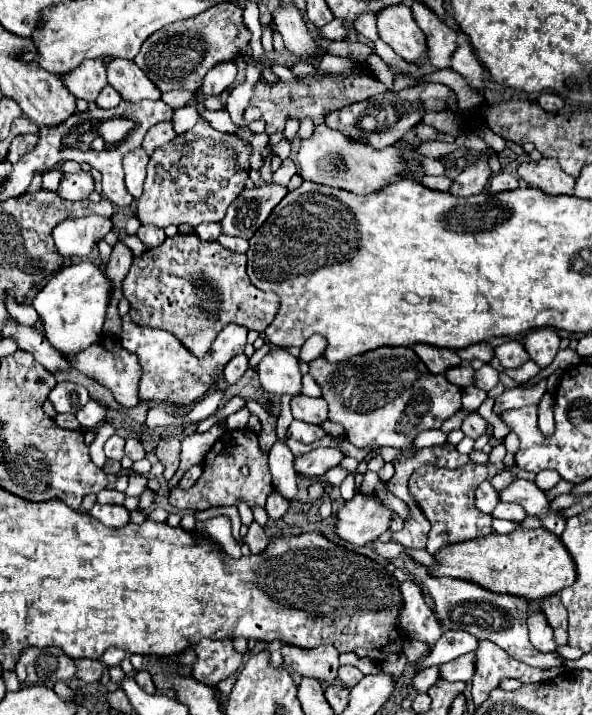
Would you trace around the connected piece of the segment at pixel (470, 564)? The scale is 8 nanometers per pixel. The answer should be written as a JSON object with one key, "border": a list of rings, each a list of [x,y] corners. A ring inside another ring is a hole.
{"border":[[[518,528],[508,534],[488,534],[484,538],[442,546],[434,554],[436,564],[428,570],[436,578],[452,576],[458,580],[476,582],[496,594],[512,594],[532,602],[558,594],[564,586],[570,586],[576,580],[576,570],[566,552],[568,550],[564,550],[560,538],[548,534],[544,528]]]}

